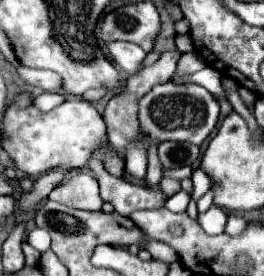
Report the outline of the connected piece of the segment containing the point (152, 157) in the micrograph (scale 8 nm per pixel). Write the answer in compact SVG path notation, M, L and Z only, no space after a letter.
M149 149L149 171L147 171L147 185L149 187L155 187L161 179L163 179L163 173L165 173L165 167L159 163L159 155L157 155L157 149Z

